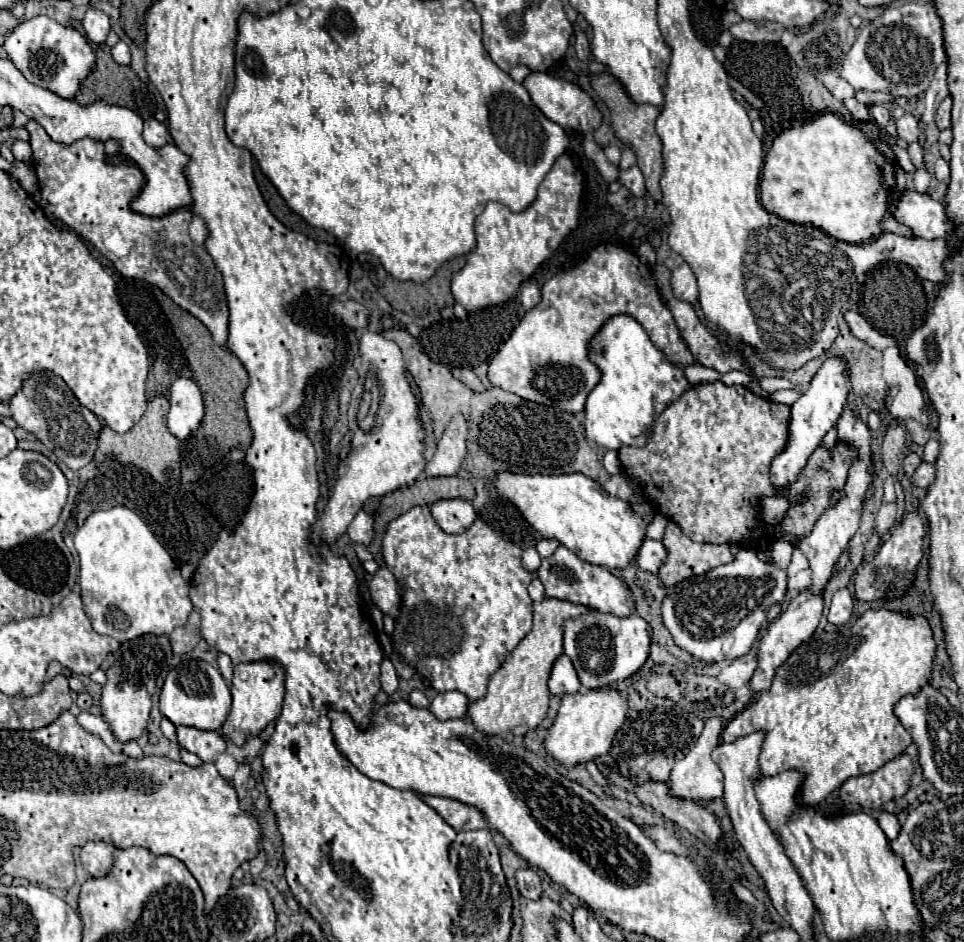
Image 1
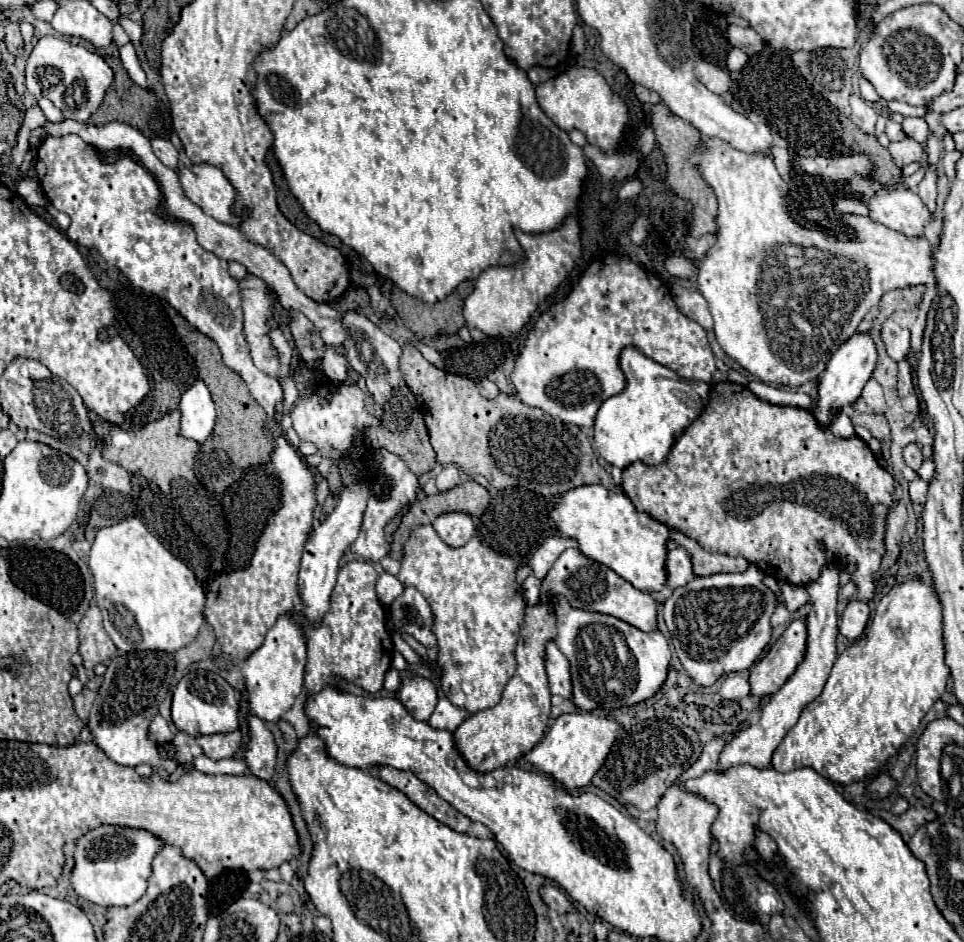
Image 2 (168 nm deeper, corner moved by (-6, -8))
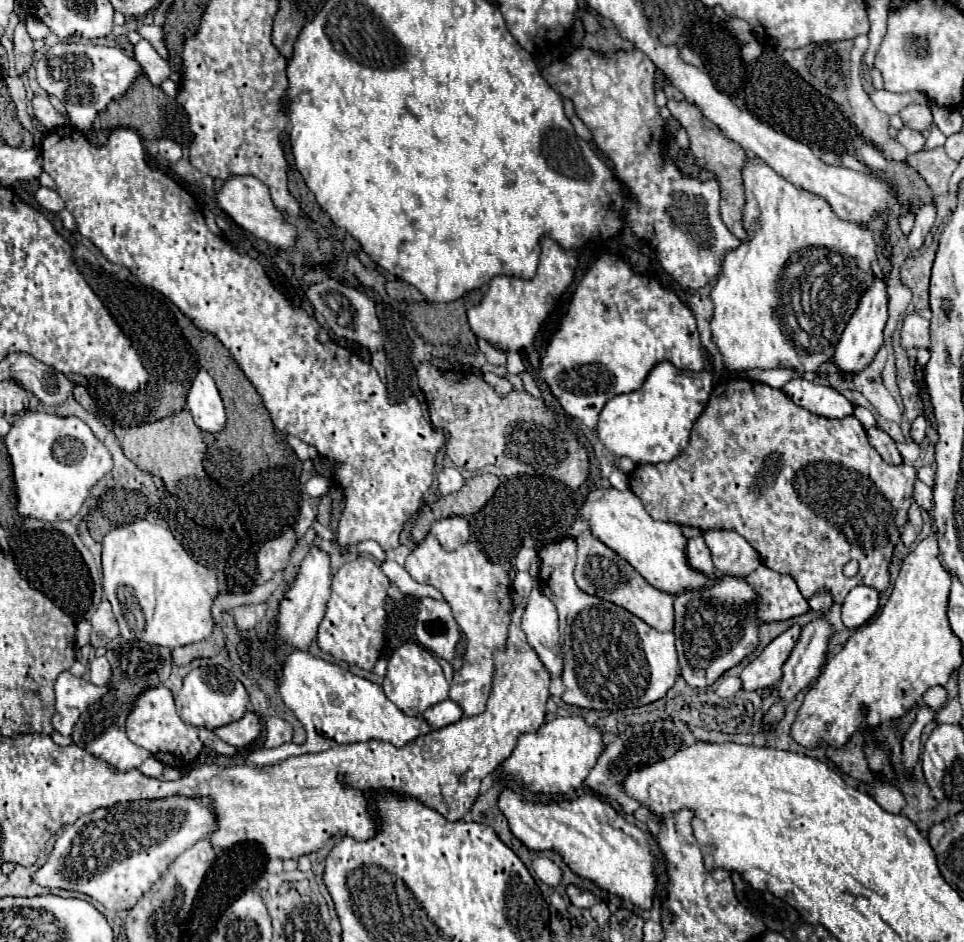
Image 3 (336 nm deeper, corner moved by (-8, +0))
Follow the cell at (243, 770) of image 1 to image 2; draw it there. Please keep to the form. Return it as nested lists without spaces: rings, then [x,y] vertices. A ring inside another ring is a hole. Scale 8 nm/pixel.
[[[247,716],[247,722],[249,722],[249,742],[245,748],[245,762],[253,776],[257,776],[259,780],[269,780],[275,774],[275,756],[277,756],[273,734],[255,716]]]

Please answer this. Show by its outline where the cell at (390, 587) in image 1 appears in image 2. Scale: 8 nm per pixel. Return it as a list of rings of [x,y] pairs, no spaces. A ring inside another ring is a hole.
[[[405,588],[403,594],[391,602],[389,612],[395,630],[415,636],[425,648],[435,648],[437,640],[431,632],[431,608],[417,588]]]

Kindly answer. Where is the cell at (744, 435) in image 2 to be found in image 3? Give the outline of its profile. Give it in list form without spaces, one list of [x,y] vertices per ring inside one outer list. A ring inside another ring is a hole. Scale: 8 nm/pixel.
[[[739,376],[719,384],[711,392],[711,398],[709,398],[703,414],[693,424],[689,446],[685,448],[685,452],[681,456],[677,456],[671,462],[663,462],[663,464],[641,464],[629,476],[631,490],[641,498],[645,510],[655,520],[669,520],[669,522],[675,522],[675,524],[681,524],[681,526],[695,526],[695,528],[701,528],[701,530],[737,530],[759,552],[761,562],[765,566],[769,566],[771,570],[777,570],[781,574],[793,576],[801,594],[807,600],[813,598],[819,592],[829,592],[833,596],[835,604],[841,604],[843,598],[847,596],[847,592],[855,586],[861,586],[861,584],[873,586],[879,592],[883,592],[889,586],[889,582],[891,582],[889,564],[891,564],[891,558],[893,558],[893,550],[901,540],[901,532],[907,526],[907,510],[913,504],[915,480],[917,480],[917,470],[913,466],[909,466],[909,464],[907,466],[903,466],[903,464],[891,466],[875,452],[875,448],[871,448],[871,444],[867,440],[867,432],[855,416],[847,416],[843,420],[831,420],[831,418],[815,416],[815,414],[807,412],[805,408],[799,408],[793,400],[787,400],[787,396],[783,396],[781,390],[771,388],[763,382],[755,382],[755,380],[747,380],[747,378],[739,378]],[[849,560],[859,562],[859,572],[853,578],[847,578],[843,574],[843,566]]]

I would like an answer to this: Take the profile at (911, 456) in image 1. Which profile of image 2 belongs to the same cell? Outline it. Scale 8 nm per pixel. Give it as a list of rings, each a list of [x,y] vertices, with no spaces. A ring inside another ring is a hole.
[[[909,444],[905,450],[903,450],[903,458],[905,458],[905,464],[909,468],[913,468],[915,472],[921,468],[923,464],[923,456],[921,456],[921,450],[917,444]]]

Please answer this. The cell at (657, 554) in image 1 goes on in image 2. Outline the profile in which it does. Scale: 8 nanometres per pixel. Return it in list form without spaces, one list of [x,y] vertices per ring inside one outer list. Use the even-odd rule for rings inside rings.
[[[673,548],[667,552],[665,570],[667,570],[667,586],[669,588],[679,588],[679,586],[685,586],[689,580],[693,580],[691,560],[683,548]]]

